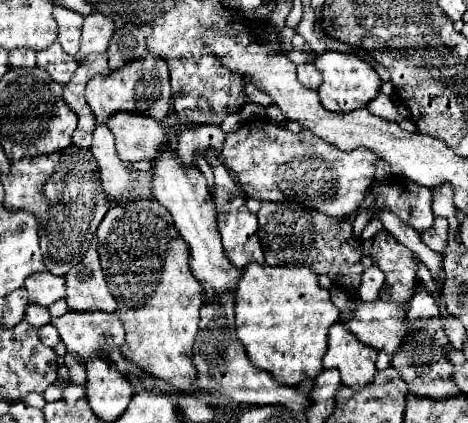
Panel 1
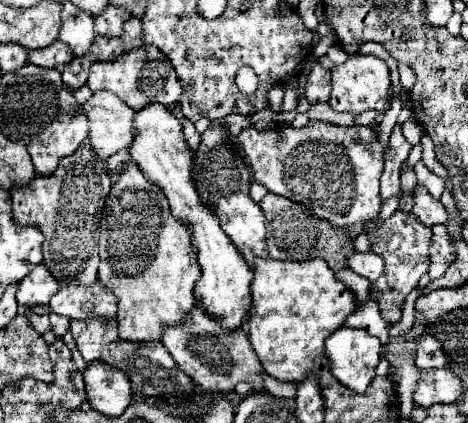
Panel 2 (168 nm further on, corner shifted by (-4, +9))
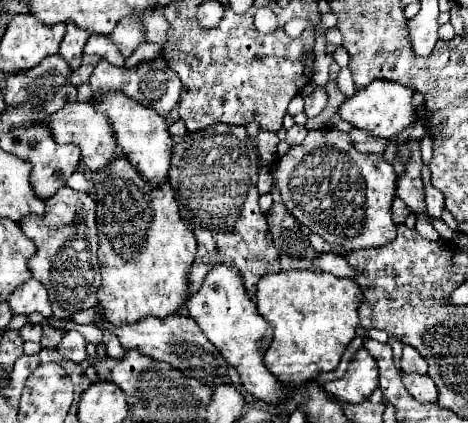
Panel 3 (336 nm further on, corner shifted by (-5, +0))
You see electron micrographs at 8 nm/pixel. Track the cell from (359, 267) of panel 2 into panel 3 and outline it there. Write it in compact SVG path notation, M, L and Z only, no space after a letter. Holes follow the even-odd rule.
M320 252L318 258L316 258L316 268L314 270L320 270L320 272L330 272L334 276L348 276L348 278L354 278L356 276L356 270L352 270L348 266L348 262L344 260L344 256L336 254L336 252Z

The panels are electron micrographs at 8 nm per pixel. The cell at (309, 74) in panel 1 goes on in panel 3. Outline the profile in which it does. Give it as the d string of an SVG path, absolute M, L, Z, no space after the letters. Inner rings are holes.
M316 88L314 94L310 94L310 96L304 98L304 102L306 102L306 106L304 106L304 114L306 114L308 118L318 116L318 114L324 110L326 100L328 100L326 90L324 90L324 88Z

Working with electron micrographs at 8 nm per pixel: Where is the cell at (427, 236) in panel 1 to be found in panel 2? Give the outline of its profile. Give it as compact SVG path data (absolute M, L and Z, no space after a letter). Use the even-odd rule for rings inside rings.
M415 187L413 201L415 201L415 205L413 205L411 213L417 217L419 223L433 227L433 225L443 225L447 221L447 211L443 209L443 205L437 199L433 199L427 193L427 189Z

